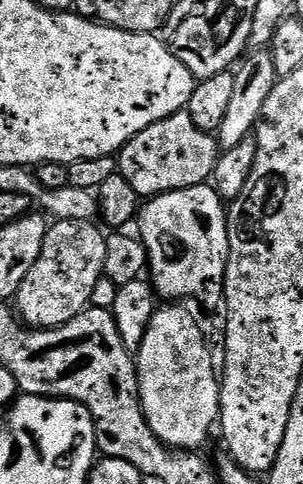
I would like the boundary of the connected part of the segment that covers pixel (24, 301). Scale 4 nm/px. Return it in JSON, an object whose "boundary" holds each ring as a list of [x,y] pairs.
{"boundary":[[[55,221],[48,226],[41,257],[29,269],[17,296],[18,314],[32,328],[60,327],[87,310],[100,279],[104,278],[105,253],[109,246],[91,221]]]}

